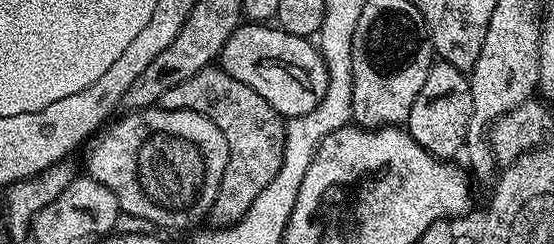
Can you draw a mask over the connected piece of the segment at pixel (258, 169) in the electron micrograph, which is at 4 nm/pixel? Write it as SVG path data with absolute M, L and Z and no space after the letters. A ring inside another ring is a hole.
M218 65L206 66L197 76L173 84L157 103L161 110L192 110L217 124L229 144L229 160L221 176L217 196L211 205L210 221L216 227L229 226L249 210L249 204L261 196L261 191L270 184L281 168L285 144L285 119L276 112L262 96L257 96L249 84L233 80Z

